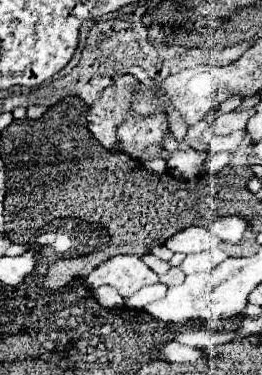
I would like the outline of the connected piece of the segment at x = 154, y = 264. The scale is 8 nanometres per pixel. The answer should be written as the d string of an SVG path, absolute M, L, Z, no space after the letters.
M152 253L143 256L142 260L146 265L149 265L150 269L159 274L168 272L171 268L171 265L168 262L158 259Z

